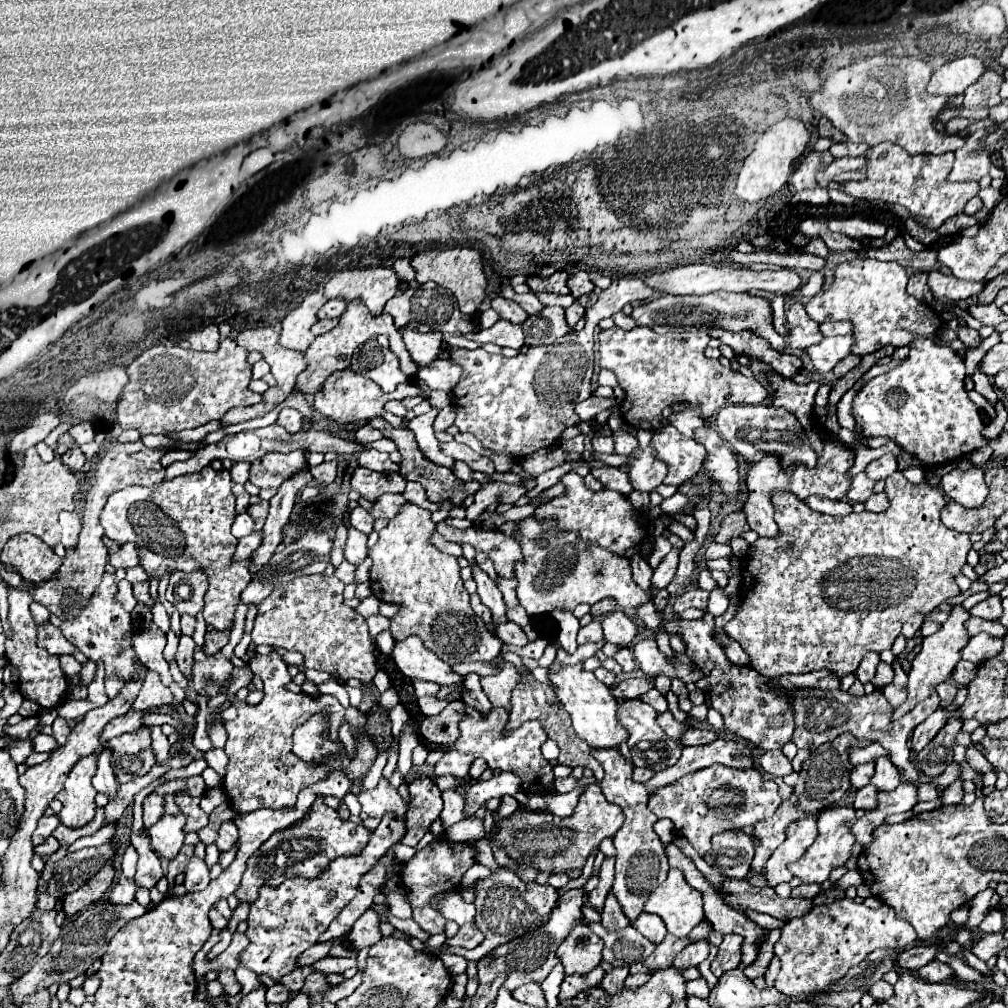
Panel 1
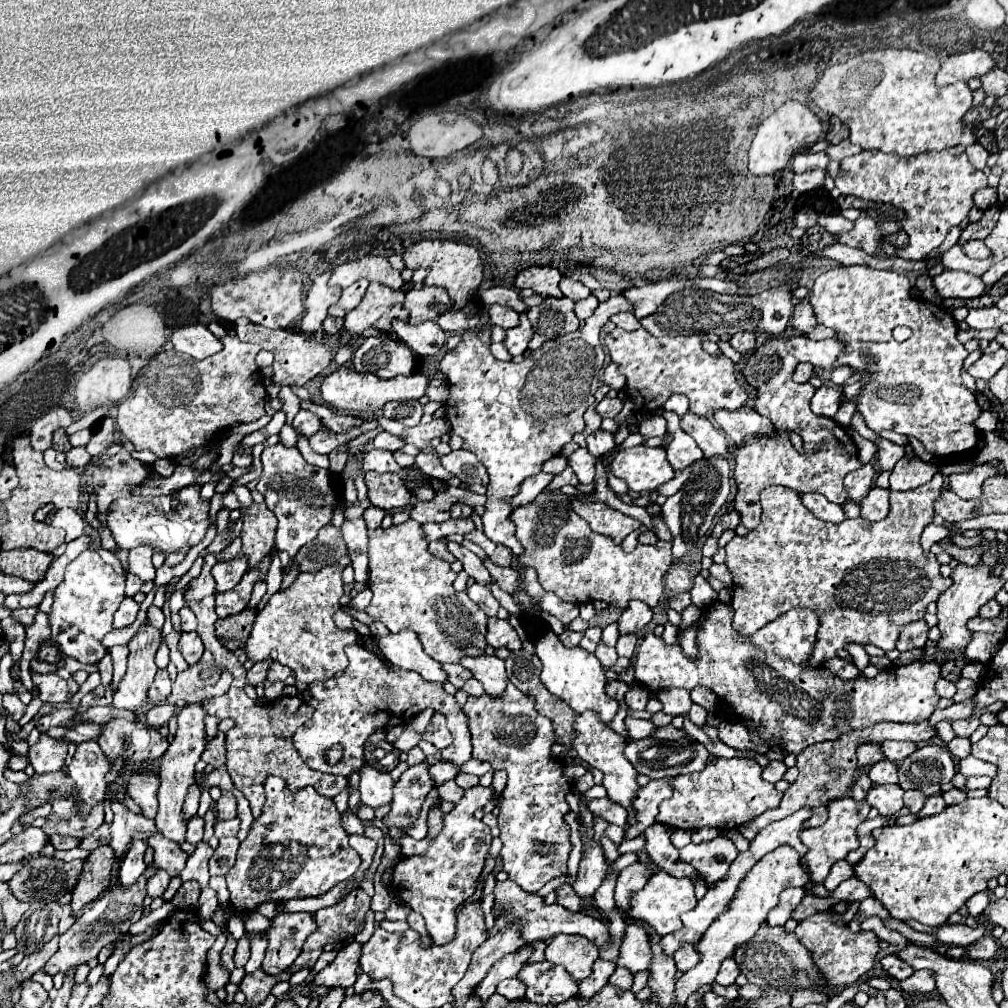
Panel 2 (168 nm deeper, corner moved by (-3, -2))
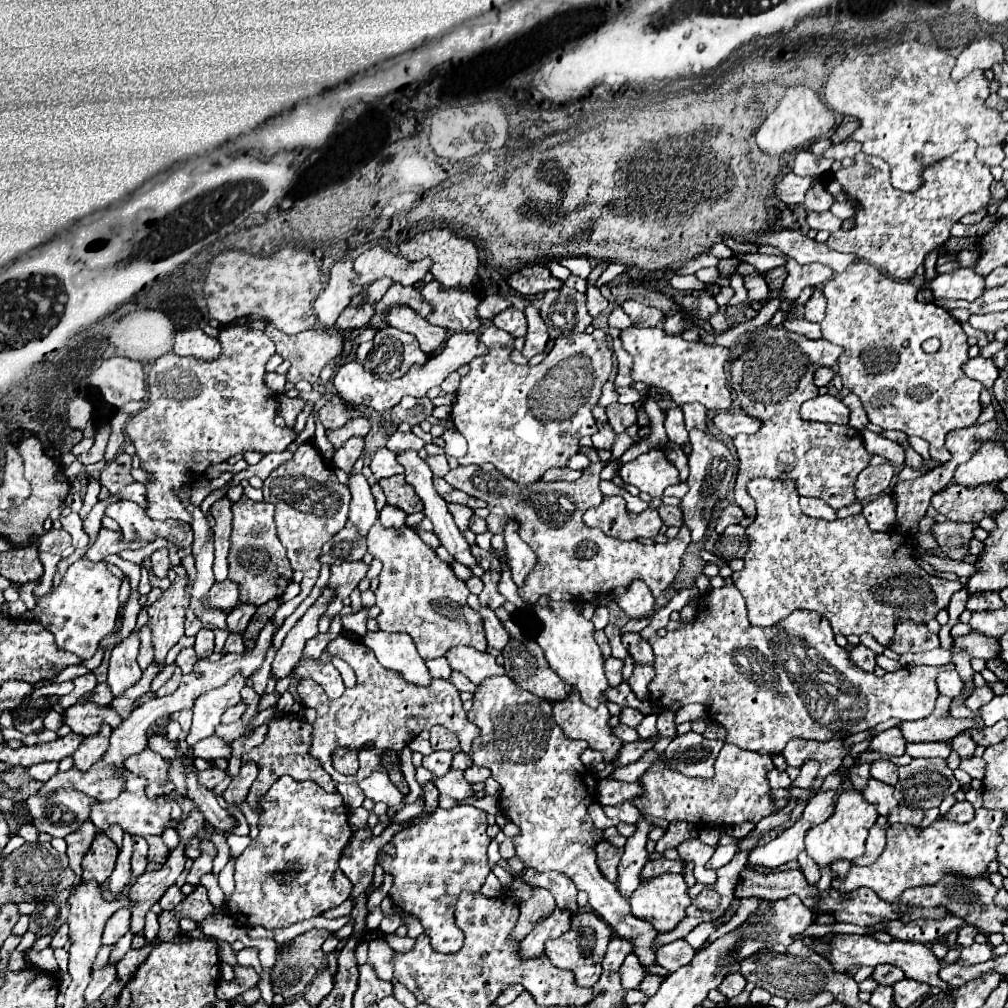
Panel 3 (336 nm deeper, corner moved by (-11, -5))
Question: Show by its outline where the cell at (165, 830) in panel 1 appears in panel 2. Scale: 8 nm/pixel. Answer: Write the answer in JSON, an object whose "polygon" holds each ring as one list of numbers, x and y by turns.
{"polygon":[[190,704,178,714,178,730,174,742,168,746,166,756,160,758,160,788,158,788,158,814,156,814,156,828,168,840,182,844,186,838,186,820,182,816,182,800,186,798,186,788,194,784,194,766,204,752,204,716,202,704]]}

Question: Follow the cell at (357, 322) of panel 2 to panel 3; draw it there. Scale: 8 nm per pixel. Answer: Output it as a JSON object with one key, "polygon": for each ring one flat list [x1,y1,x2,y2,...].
{"polygon":[[394,283,390,287,390,291,384,295,382,301,378,301,374,317,384,319,390,305,408,305,422,317,428,317,432,313,432,305,422,297,422,293,416,287,404,287,404,285,398,285,398,283]]}

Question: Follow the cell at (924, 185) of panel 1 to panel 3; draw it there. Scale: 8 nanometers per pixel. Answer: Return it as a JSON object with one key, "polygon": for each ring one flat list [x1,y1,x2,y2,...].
{"polygon":[[964,141,956,153,930,165,922,177,924,185,916,193,902,193,890,185,890,169,882,159,856,153,854,165,842,167,836,173,836,181,844,193,858,203,856,223,850,231,832,233,826,245,840,253,852,253,858,259,880,267,890,277,912,279,916,269,924,263,924,257,934,247,940,247,950,237,950,227,958,223,966,213,984,209,992,195,990,183,994,181,990,167,974,157,976,143]]}

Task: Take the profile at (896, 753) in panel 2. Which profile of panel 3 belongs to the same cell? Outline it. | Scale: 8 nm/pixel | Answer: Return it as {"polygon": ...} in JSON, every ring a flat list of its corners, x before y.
{"polygon":[[908,743,906,753,912,757,942,757,950,755,950,743]]}

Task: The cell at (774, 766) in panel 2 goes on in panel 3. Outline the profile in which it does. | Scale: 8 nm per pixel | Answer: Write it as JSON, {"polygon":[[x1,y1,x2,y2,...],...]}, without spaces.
{"polygon":[[772,769,772,771,768,773,768,785,770,785,772,789,778,789,778,787,784,787,784,789,788,789,788,787,792,785,792,781,790,781,790,777,786,775,786,771]]}

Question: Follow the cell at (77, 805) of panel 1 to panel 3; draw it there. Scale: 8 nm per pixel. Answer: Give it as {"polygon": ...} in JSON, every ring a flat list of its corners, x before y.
{"polygon":[[102,725,102,729,96,733,96,735,90,735,90,737,84,737,78,751,72,755,74,759,74,765,80,769,80,771,86,771,92,767,92,763,96,763,104,751,108,749,108,739,110,739,110,733,112,729,108,725]]}

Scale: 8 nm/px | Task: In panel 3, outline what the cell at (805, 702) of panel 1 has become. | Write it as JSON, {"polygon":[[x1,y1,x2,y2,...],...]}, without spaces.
{"polygon":[[724,585,720,589,710,589,710,593,702,595,700,601,698,601,698,613,696,613,696,621,690,623,690,625,682,625,674,631,668,631,664,637,658,637,658,635,652,635,648,639,648,643,652,645,654,649,654,669,656,669,656,677,648,683,648,691,650,691,650,699,660,703,662,709,668,709,672,707,672,703,678,703,678,705,688,705,688,703,702,703,708,707,708,713,712,715,712,719,722,725,726,729,726,741,728,743,734,743,742,749,748,749,748,751,756,751,760,755,778,755,782,753,782,749,786,747,786,743,790,739,816,739,816,741,828,741,828,739,842,739,842,737,848,737,852,733,860,733,860,731,868,731,872,727,876,727,878,723,882,721,888,721,888,719,900,719,900,721,912,721,912,719,924,719,932,713,934,709,934,703,936,703,936,697,938,697,938,689,936,689,936,675,944,669,954,669,952,663,944,665,944,667,902,667,894,673,886,673,884,677,876,677,874,673,866,673,862,671,860,667,852,665,850,657,848,657,848,651,838,647,836,641,834,641,834,633,832,633,832,627,830,627,830,621,824,619,822,615,814,613,814,611,794,611,792,615,788,615,786,619,782,619,782,623,776,623,774,627,754,627,748,623,748,617,746,617,746,605,744,605,744,599,742,595,736,591,734,585]]}

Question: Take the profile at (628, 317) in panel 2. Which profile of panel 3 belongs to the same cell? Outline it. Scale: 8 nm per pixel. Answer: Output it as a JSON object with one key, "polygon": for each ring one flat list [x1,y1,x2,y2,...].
{"polygon":[[616,307,616,309,612,309,612,313,610,313,610,317,608,317,608,325,622,331,622,329,628,329,632,323,630,323,630,319,626,317,626,313,624,313,620,307]]}

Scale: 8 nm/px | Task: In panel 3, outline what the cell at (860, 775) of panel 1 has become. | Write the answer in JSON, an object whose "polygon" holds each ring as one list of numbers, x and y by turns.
{"polygon":[[892,727,892,729,878,733,870,741,870,749,878,753,886,753,888,757,900,757,906,753,906,739,902,737,900,727]]}

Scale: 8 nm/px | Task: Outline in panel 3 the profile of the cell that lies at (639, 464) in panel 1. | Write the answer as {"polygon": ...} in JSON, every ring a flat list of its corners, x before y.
{"polygon":[[652,449,648,453,642,453,634,461,622,465,620,477,624,483,634,485,642,493,658,499,662,499,662,493,668,485,680,483,676,465,666,457,662,449]]}

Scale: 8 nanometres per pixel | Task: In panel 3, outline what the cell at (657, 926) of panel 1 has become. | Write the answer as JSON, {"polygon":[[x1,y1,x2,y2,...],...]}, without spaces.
{"polygon":[[630,953,624,959,624,963,622,963,622,967,620,967,618,973,620,973,620,981,622,981,622,989,624,991,638,989,638,985,646,977,646,973,644,973,644,969,642,969,642,965,640,965,640,961,638,961,638,957,634,953]]}

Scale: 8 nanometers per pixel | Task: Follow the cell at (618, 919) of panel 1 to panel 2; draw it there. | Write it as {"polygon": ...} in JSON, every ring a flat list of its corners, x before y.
{"polygon":[[638,862,624,868,618,874,618,880,616,880,616,908,622,908,622,912,626,912,626,916,630,916,632,894,642,890,644,884,648,882,648,878,650,878,650,874,646,872,646,866,642,866]]}

